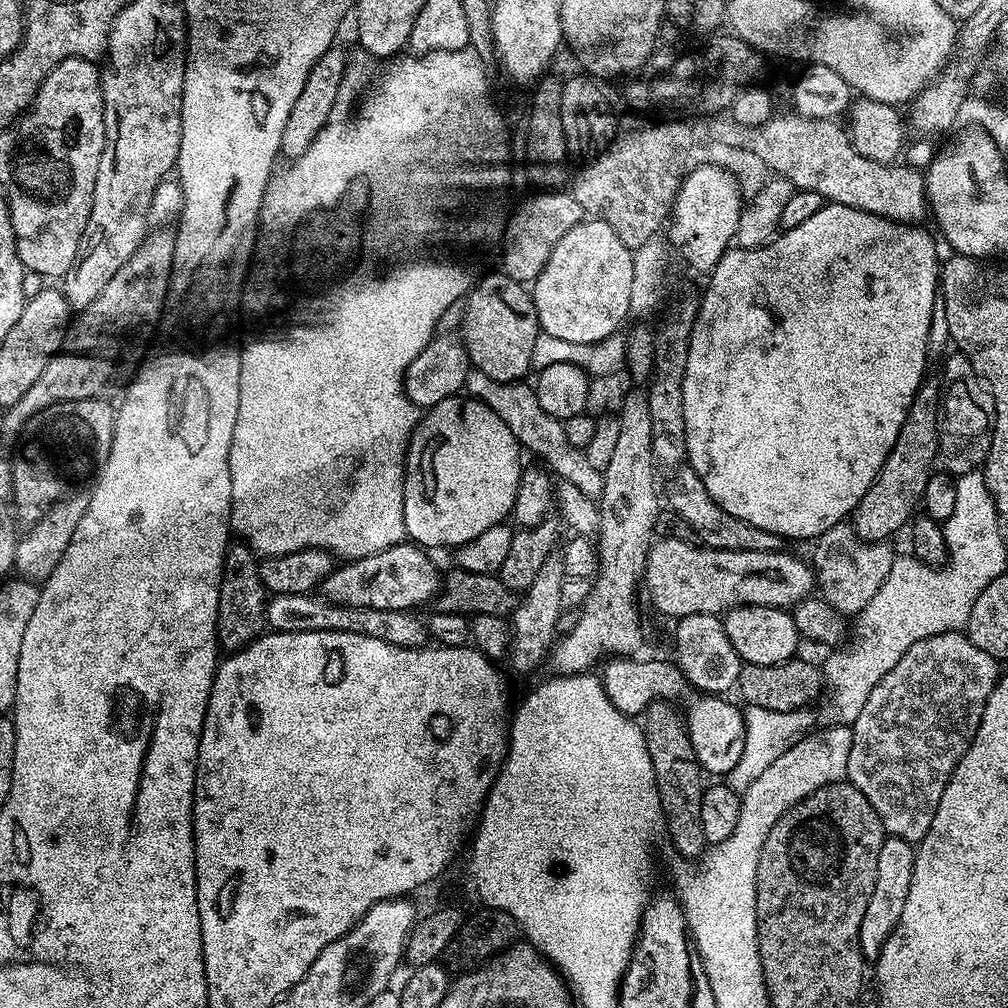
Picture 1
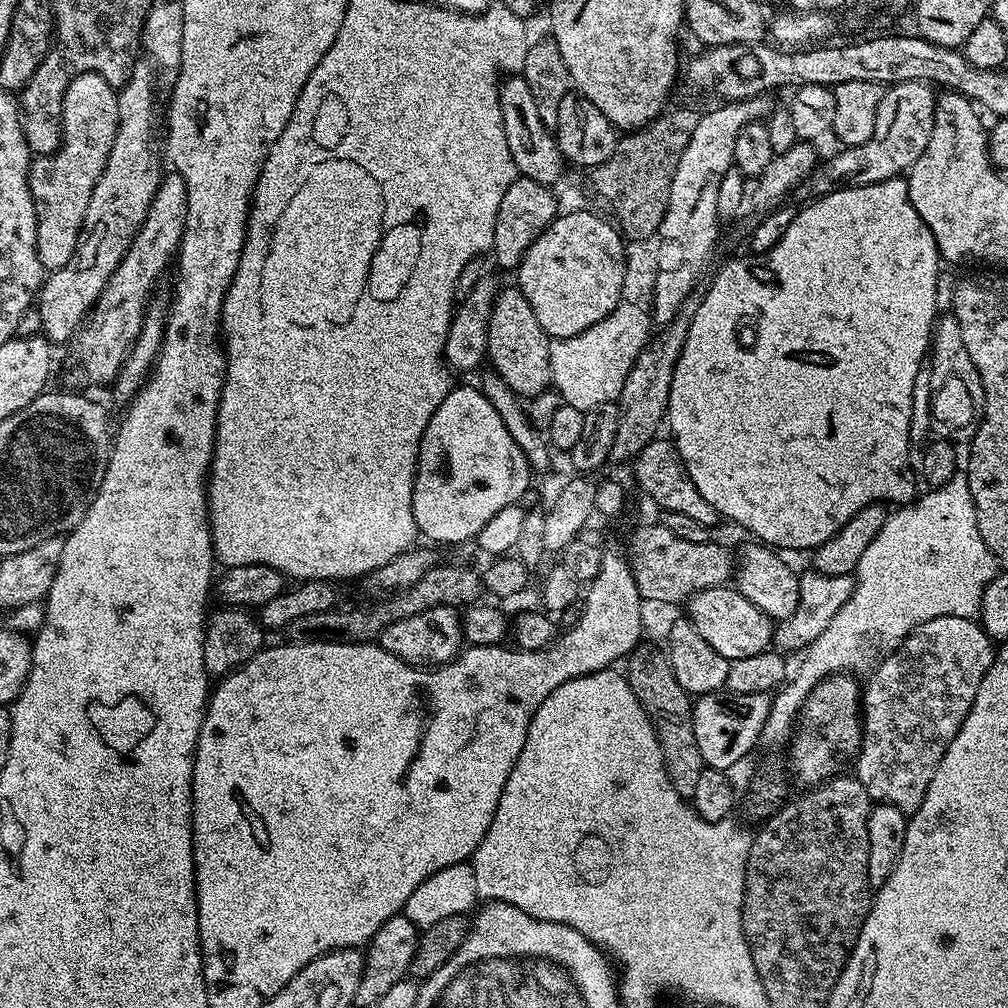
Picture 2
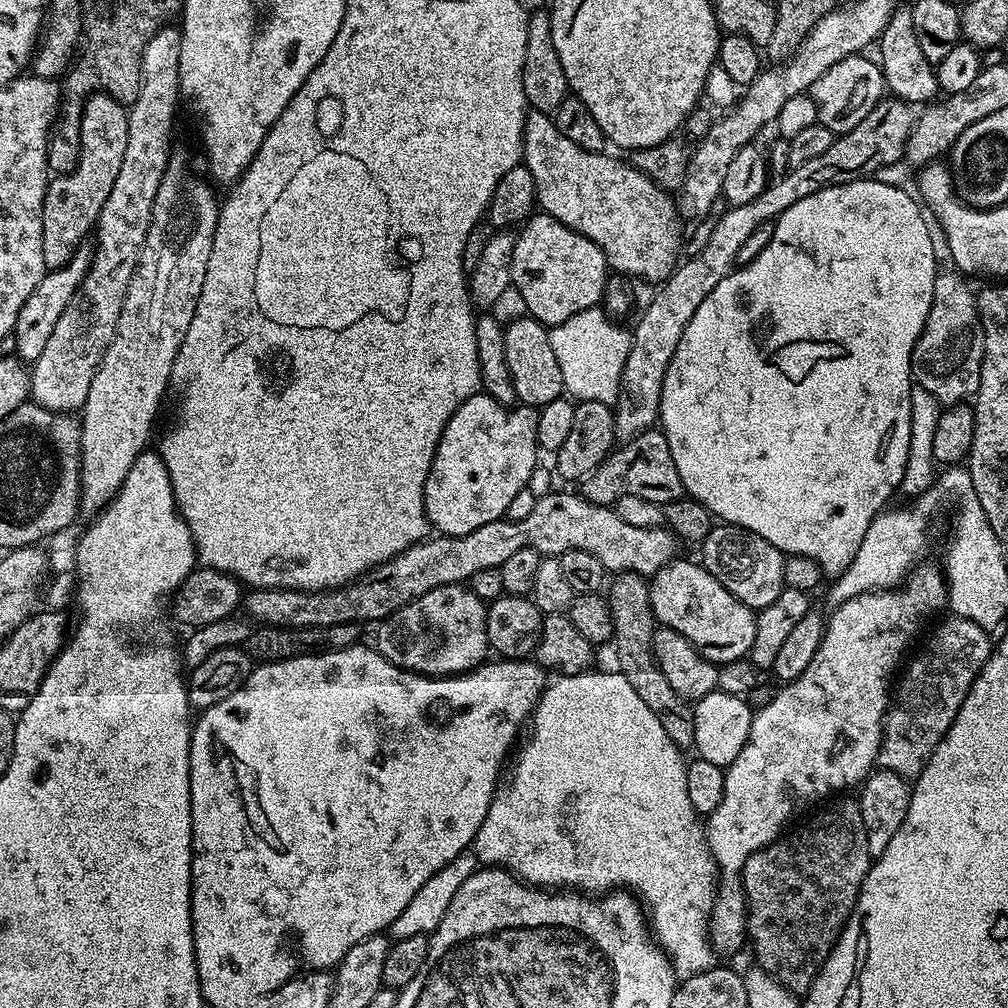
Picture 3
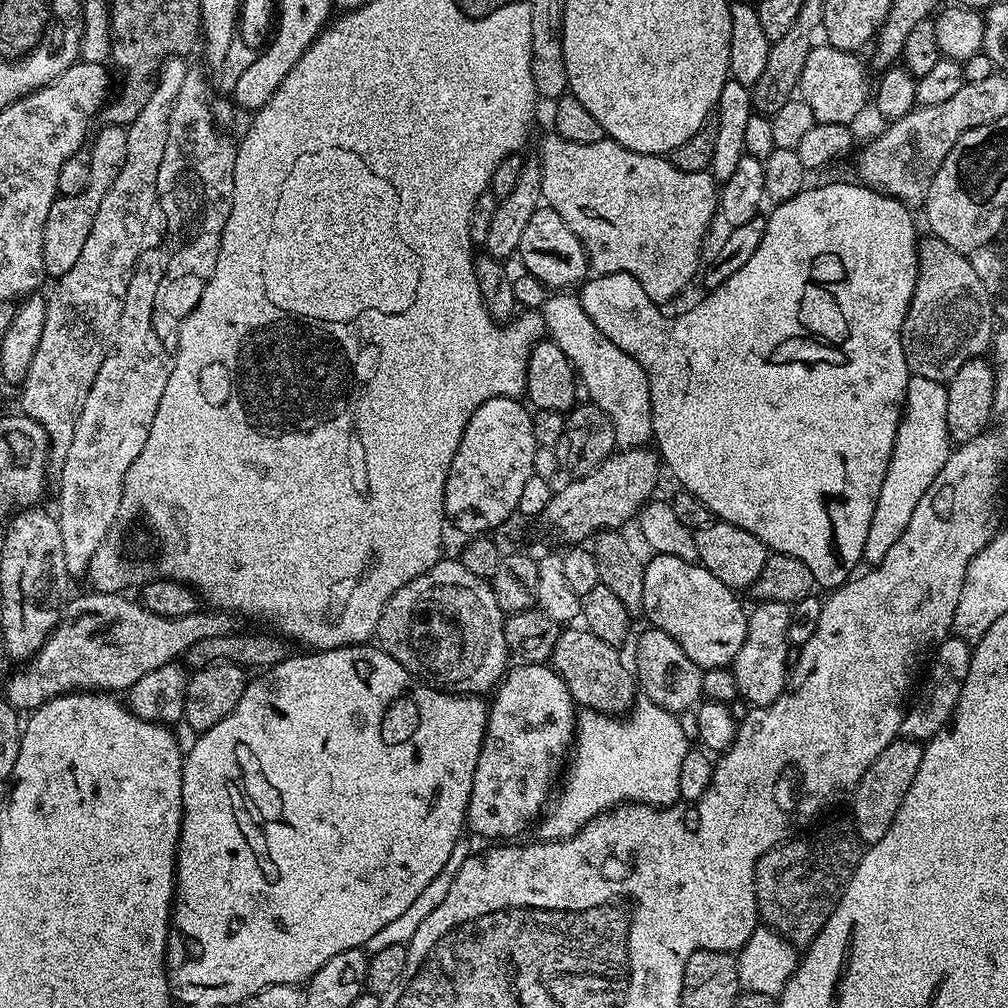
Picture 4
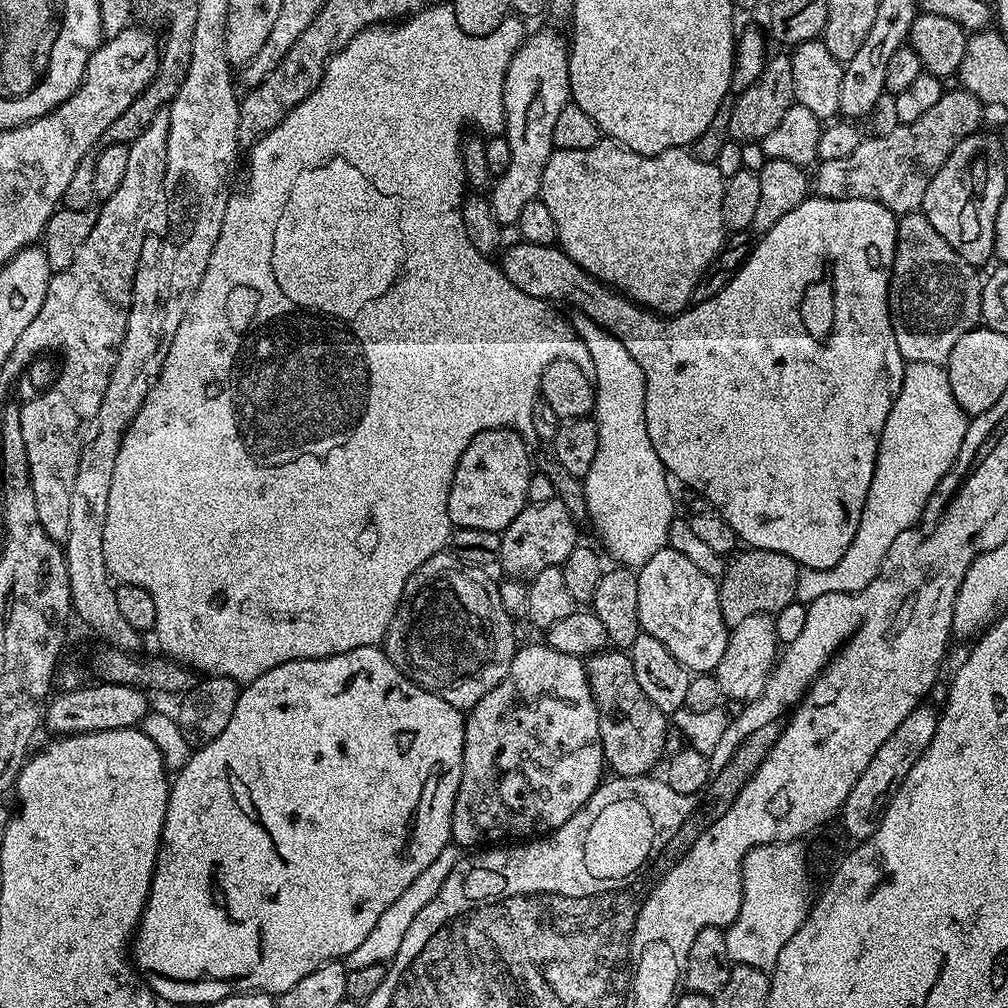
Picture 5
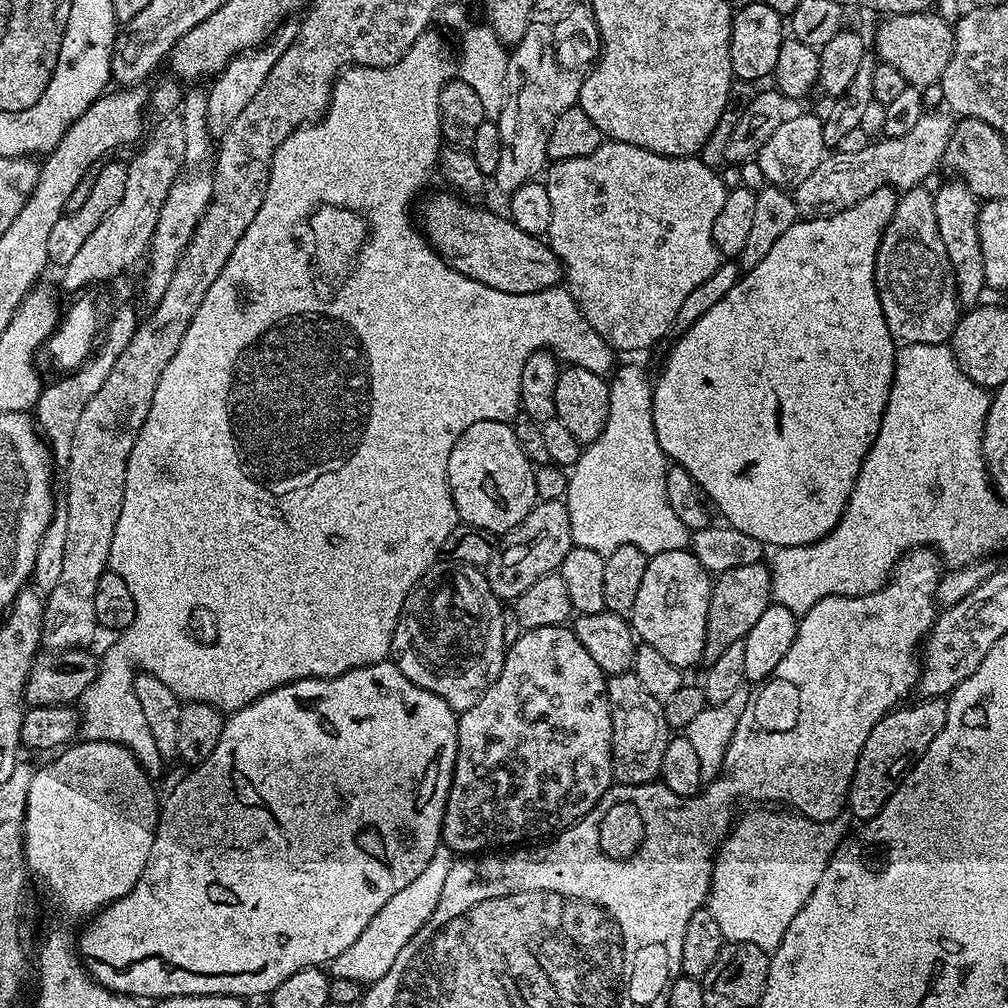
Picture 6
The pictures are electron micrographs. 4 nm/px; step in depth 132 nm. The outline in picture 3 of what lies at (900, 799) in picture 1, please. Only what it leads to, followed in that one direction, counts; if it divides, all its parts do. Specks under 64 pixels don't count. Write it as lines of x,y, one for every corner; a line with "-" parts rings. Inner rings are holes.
949,615
928,636
924,649
907,661
904,677
894,688
894,699
884,714
884,733
880,739
880,752
876,764
883,771
905,778
922,774
930,754
944,740
946,730
954,722
974,678
982,670
994,647
989,629
978,626
961,616

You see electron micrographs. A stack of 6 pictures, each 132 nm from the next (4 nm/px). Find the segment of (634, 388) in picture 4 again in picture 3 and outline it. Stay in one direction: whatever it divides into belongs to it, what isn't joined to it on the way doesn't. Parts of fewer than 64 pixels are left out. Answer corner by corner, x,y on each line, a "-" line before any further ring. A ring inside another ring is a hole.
597,306
574,314
574,318
566,318
566,322
551,325
548,334
550,346
554,346
554,358
558,358
558,367
562,370
564,387
569,397
597,400
609,406
619,400
622,372
632,345
631,331
620,324
623,323
617,322
603,307

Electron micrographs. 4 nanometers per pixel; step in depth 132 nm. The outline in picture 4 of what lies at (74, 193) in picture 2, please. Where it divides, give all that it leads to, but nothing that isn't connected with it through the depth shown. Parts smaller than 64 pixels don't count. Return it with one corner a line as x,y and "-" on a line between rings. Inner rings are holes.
104,124
101,129
90,140
90,182
86,182
86,190
73,196
57,195
50,206
50,214
46,214
46,226
42,234
42,266
45,277
58,278
74,267
74,262
78,262
82,245
90,234
90,226
94,226
94,214
98,214
98,206
102,206
102,198
106,198
106,190
114,186
114,178
118,178
122,162
126,162
127,127

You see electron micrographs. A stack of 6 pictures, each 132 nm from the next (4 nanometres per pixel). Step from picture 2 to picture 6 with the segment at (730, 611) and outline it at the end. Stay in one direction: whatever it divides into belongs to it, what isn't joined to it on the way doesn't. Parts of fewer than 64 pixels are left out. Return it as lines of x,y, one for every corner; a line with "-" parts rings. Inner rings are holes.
666,550
662,554
651,557
646,566
646,574
642,574
642,583
638,586
638,598
634,598
634,610
630,617
633,632
636,633
639,643
654,646
658,654
663,654
669,662
674,662
681,670
688,670
691,664
700,664
704,659
704,647
706,646
706,614
710,610
710,594
712,593
712,580
709,572
701,566
698,558
691,550

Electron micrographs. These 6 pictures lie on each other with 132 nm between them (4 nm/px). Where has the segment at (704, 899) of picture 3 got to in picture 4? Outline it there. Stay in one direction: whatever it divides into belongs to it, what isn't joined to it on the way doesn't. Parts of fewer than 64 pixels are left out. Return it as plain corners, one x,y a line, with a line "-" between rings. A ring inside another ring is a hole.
637,699
623,718
608,716
604,712
581,711
576,721
576,738
570,752
570,763
559,785
558,795
551,801
550,811
539,821
539,839
541,841
569,840
594,817
601,816
608,809
625,802
651,806
675,805
680,800
678,773
682,766
682,758
686,758
689,750
690,737
682,730
679,719
673,713
662,710
662,706
658,706
650,699

